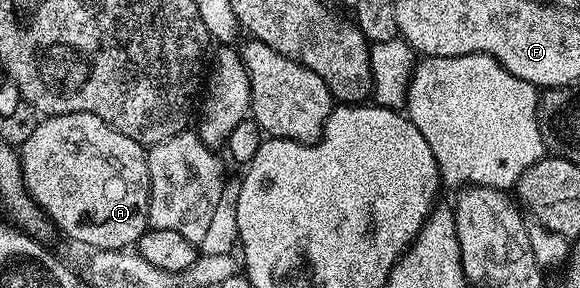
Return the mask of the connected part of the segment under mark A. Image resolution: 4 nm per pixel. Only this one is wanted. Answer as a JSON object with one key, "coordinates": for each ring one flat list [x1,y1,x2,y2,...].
{"coordinates":[[65,113,40,118,29,141,21,144,17,154,27,194,48,220,54,226,56,223,69,238,95,251,122,251,134,248,149,230,147,206,151,190,147,151,144,144,133,141,133,137,125,137,125,133,113,129,101,121,101,117,93,113]]}

